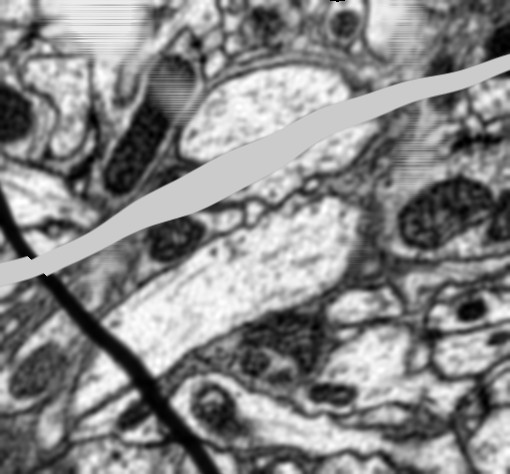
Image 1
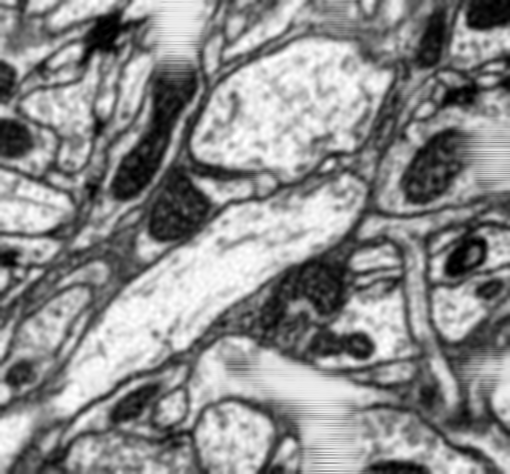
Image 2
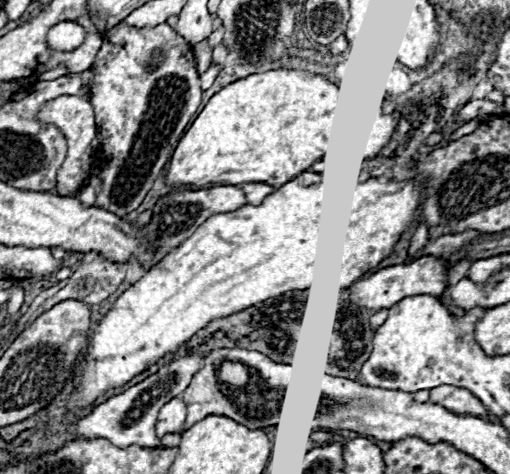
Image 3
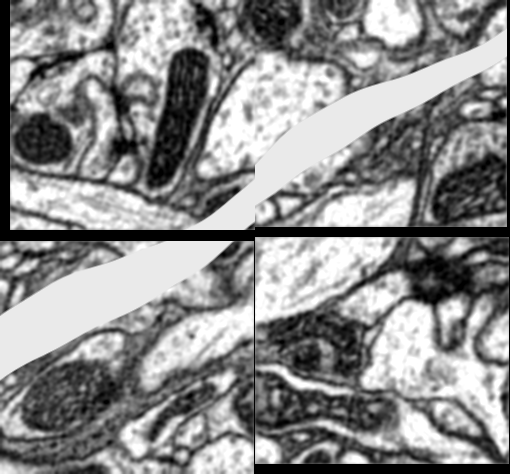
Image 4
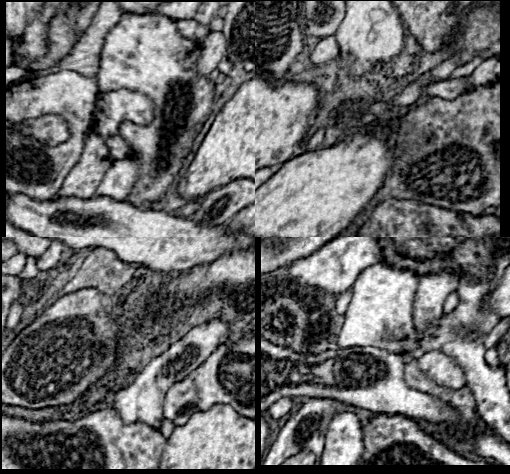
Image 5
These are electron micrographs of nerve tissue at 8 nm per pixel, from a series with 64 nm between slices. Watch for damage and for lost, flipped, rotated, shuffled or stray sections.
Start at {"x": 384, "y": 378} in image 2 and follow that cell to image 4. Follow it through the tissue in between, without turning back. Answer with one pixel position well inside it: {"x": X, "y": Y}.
{"x": 452, "y": 415}

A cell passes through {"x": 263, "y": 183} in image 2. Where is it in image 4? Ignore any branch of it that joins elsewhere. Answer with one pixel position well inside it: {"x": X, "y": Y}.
{"x": 287, "y": 204}

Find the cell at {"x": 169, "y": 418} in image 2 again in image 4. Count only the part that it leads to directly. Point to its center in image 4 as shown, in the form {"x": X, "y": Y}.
{"x": 192, "y": 436}

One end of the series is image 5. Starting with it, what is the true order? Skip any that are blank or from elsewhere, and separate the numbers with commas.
5, 4, 3, 1, 2

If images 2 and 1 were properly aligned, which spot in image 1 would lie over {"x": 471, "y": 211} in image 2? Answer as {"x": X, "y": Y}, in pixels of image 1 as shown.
{"x": 471, "y": 266}

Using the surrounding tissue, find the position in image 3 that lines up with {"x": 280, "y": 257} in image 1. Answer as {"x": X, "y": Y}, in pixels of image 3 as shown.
{"x": 293, "y": 236}

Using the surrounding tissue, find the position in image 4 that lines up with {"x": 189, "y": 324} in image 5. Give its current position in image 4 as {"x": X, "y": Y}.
{"x": 214, "y": 365}

